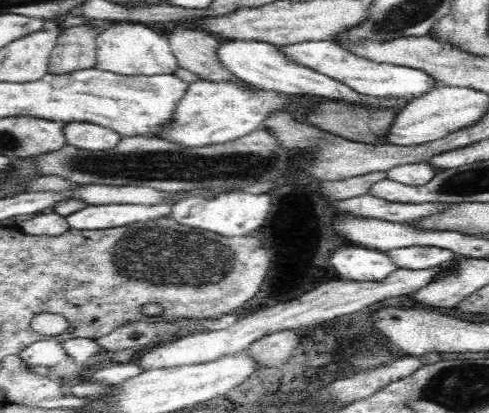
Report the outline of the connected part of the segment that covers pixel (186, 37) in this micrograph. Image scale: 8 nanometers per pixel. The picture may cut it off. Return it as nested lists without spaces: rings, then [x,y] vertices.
[[[177,24],[173,26],[170,33],[167,35],[167,40],[170,42],[173,55],[177,58],[178,66],[199,75],[201,79],[208,81],[237,81],[237,83],[243,83],[245,87],[249,89],[255,89],[248,82],[238,80],[234,74],[229,72],[226,68],[221,66],[221,63],[217,61],[217,47],[218,37],[208,33],[201,29],[191,29],[191,27],[183,28],[183,26]]]

